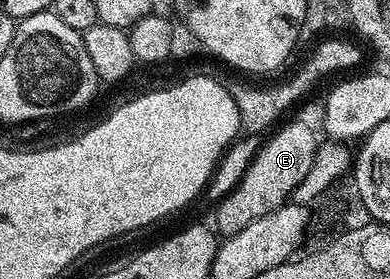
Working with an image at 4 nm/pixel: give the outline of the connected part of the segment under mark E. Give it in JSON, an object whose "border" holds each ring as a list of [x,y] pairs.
{"border":[[[291,121],[284,129],[278,129],[270,134],[272,137],[268,141],[264,140],[260,144],[258,153],[241,180],[236,183],[235,189],[214,206],[220,234],[223,232],[223,235],[230,235],[241,231],[241,227],[249,227],[253,219],[273,211],[279,205],[288,204],[297,183],[309,175],[309,167],[317,148],[314,131],[303,121]]]}

